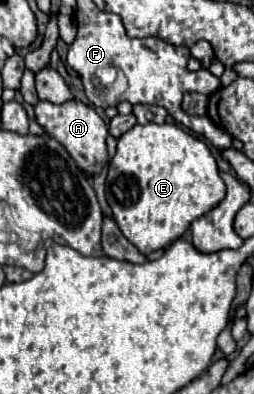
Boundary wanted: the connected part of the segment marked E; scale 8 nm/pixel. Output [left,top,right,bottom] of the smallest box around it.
[107,124,225,254]

